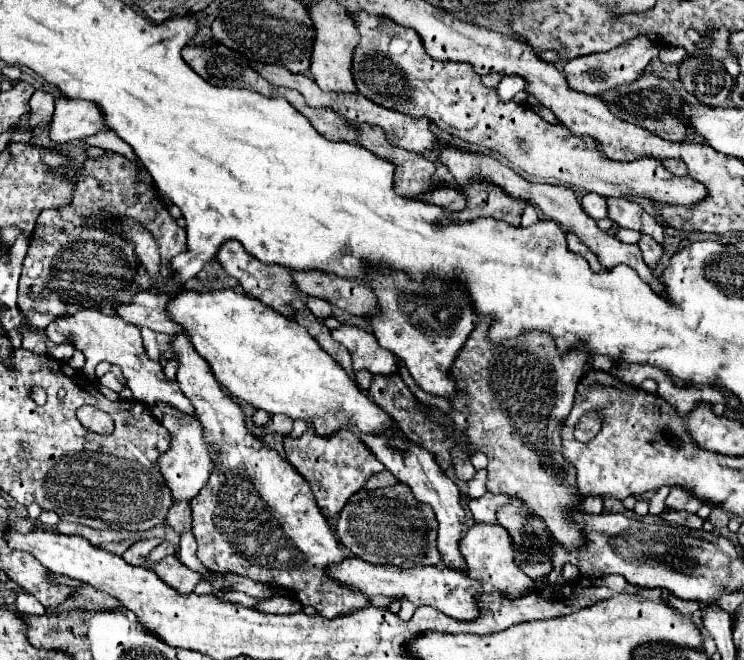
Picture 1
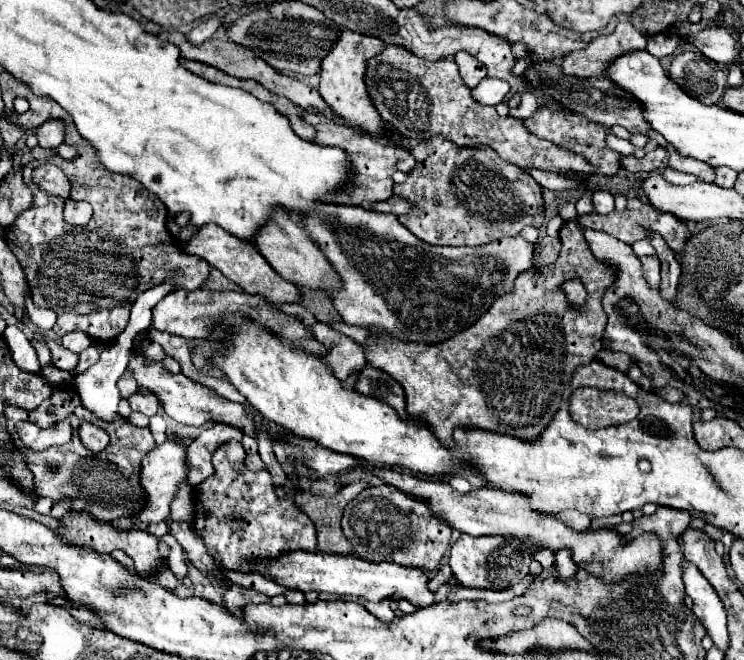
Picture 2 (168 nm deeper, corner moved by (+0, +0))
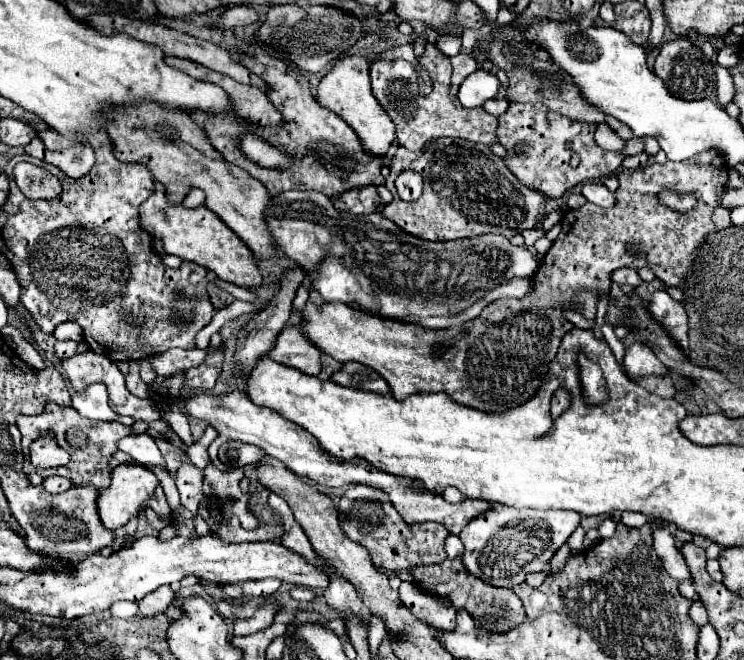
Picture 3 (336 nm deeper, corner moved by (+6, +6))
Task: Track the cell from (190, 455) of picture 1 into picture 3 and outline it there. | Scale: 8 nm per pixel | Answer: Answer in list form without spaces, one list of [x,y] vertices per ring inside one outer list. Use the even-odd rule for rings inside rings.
[[[138,464],[116,466],[114,474],[112,474],[112,486],[108,490],[100,492],[100,496],[98,496],[98,512],[100,512],[104,526],[108,526],[110,530],[118,530],[118,528],[126,526],[132,518],[136,518],[140,514],[140,506],[154,496],[154,490],[158,486],[160,486],[158,476],[152,470],[148,470],[146,466],[138,466]]]

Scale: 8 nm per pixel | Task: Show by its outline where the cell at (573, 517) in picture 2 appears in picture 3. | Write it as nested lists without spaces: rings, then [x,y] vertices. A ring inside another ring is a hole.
[[[494,506],[490,514],[474,518],[462,532],[464,568],[490,586],[512,588],[524,582],[528,572],[540,572],[552,554],[580,526],[580,514],[572,510],[518,510]]]

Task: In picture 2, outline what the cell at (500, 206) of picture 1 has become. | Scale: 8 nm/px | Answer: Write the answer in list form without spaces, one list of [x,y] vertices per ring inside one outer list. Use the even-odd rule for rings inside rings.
[[[432,136],[430,140],[422,140],[418,142],[412,150],[412,156],[416,158],[416,168],[410,170],[406,182],[402,184],[394,184],[394,194],[396,196],[402,196],[404,200],[412,200],[412,204],[416,204],[416,208],[412,208],[412,212],[406,212],[404,216],[398,216],[400,224],[404,224],[414,236],[418,236],[420,240],[428,242],[428,244],[440,244],[440,246],[482,246],[482,244],[488,244],[492,240],[498,240],[502,236],[518,236],[520,230],[524,226],[534,226],[534,228],[540,228],[546,220],[544,216],[544,200],[542,200],[542,186],[532,178],[528,176],[524,170],[520,170],[518,166],[502,160],[492,148],[486,148],[486,146],[476,146],[476,148],[468,148],[468,146],[456,146],[452,144],[450,140],[442,138],[442,136]]]

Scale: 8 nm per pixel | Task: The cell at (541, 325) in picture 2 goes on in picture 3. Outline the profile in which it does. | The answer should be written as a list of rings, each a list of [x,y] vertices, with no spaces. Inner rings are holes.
[[[714,152],[698,154],[698,158],[690,158],[686,162],[666,162],[666,164],[650,164],[642,170],[622,170],[617,175],[619,186],[616,190],[616,204],[608,210],[598,208],[594,204],[584,204],[576,210],[566,210],[562,216],[562,232],[552,244],[552,248],[542,258],[538,270],[534,272],[532,290],[524,298],[504,298],[488,304],[478,318],[460,322],[450,328],[430,330],[414,324],[402,324],[396,320],[372,316],[362,310],[354,310],[350,306],[342,306],[342,302],[324,304],[322,310],[312,306],[310,302],[304,306],[302,314],[306,318],[306,326],[302,328],[304,334],[320,346],[322,352],[336,358],[338,362],[360,362],[364,366],[374,368],[384,376],[384,380],[392,388],[392,396],[396,400],[404,400],[412,394],[445,392],[458,404],[484,410],[484,412],[506,412],[516,406],[522,406],[530,398],[536,396],[540,384],[544,382],[550,362],[556,358],[560,340],[568,334],[574,324],[562,316],[562,308],[578,310],[586,320],[596,318],[596,306],[602,292],[608,292],[610,276],[614,270],[622,266],[650,266],[654,274],[664,280],[668,286],[678,286],[686,272],[690,270],[690,262],[694,260],[696,248],[704,242],[706,234],[714,232],[716,226],[712,222],[712,210],[718,206],[716,198],[726,186],[728,168]],[[662,190],[674,192],[694,192],[698,198],[698,206],[690,214],[674,212],[662,206],[656,196]],[[460,336],[458,342],[448,346],[442,356],[434,356],[434,348],[440,348],[444,340]]]

